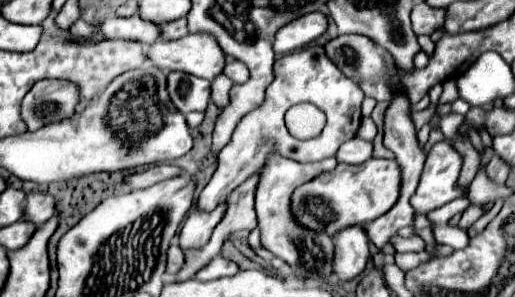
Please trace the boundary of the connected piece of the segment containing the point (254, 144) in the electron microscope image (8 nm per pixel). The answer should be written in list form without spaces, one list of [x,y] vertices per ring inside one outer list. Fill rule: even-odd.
[[[306,46],[302,50],[278,58],[274,64],[274,80],[266,90],[264,104],[240,120],[240,126],[236,126],[230,142],[220,150],[218,168],[212,180],[200,192],[196,210],[212,212],[218,204],[226,200],[232,188],[240,186],[248,176],[260,170],[260,166],[264,166],[266,154],[280,154],[296,162],[320,162],[328,156],[334,156],[342,142],[356,136],[356,130],[362,122],[362,114],[360,114],[362,100],[364,100],[364,92],[360,92],[360,86],[356,86],[356,82],[346,78],[328,60],[322,46]],[[302,102],[310,102],[318,106],[328,118],[322,134],[312,140],[298,140],[290,136],[290,132],[284,126],[286,110]]]

